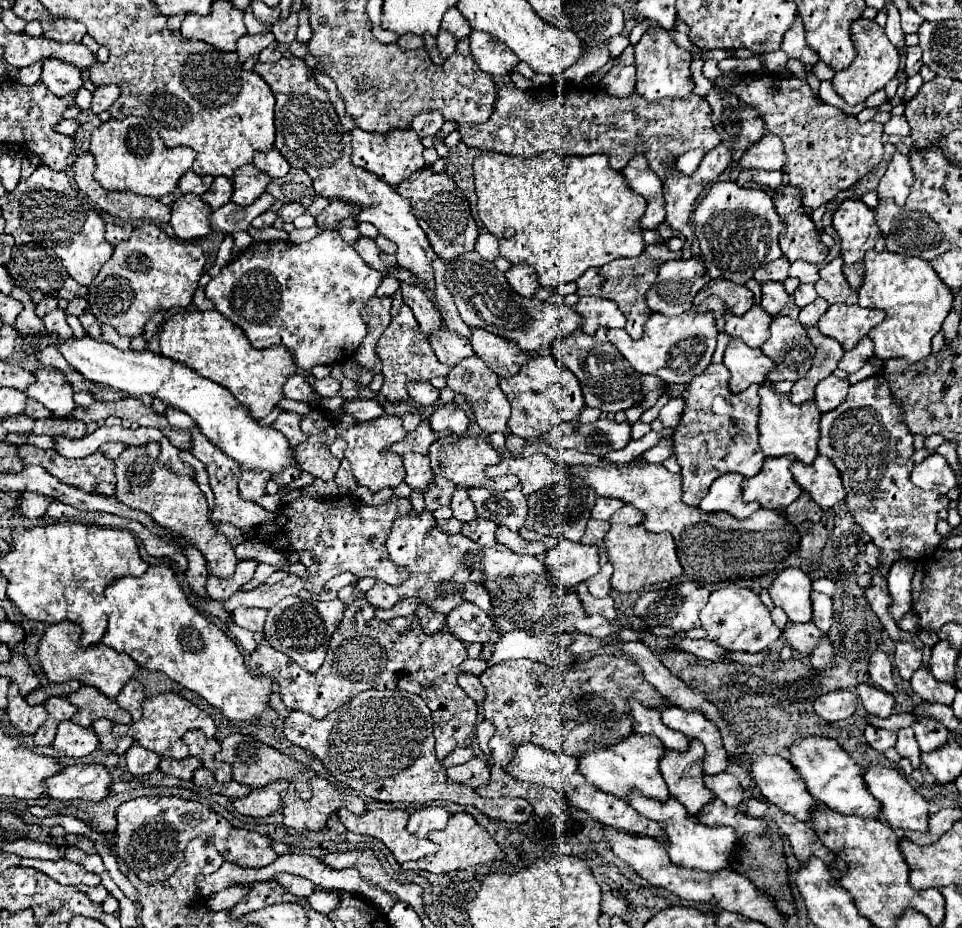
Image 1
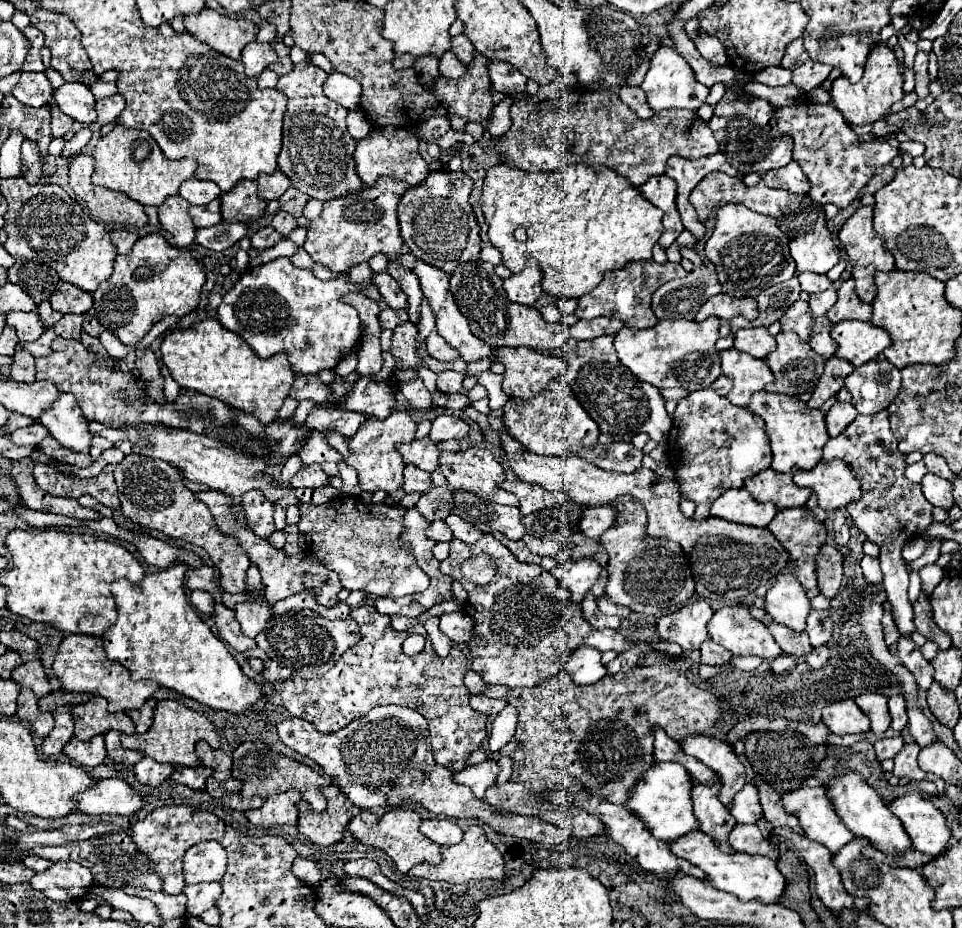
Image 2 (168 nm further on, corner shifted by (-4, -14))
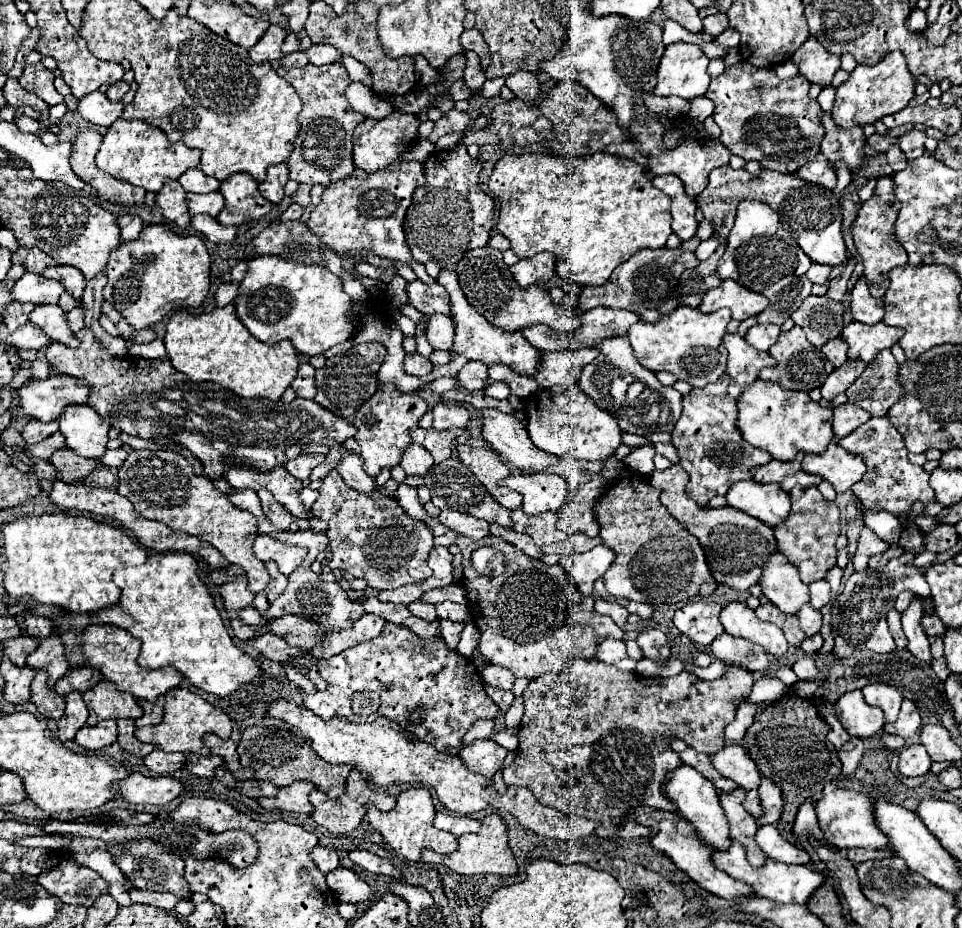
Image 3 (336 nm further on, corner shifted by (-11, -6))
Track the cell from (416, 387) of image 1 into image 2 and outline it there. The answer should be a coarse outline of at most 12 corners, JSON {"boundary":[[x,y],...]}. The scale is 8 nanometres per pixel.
{"boundary":[[421,378],[401,386],[407,402],[417,410],[433,406],[431,394]]}

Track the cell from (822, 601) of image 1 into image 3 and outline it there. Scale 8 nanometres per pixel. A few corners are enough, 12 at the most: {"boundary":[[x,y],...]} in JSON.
{"boundary":[[810,604],[796,612],[808,638],[820,632],[822,616]]}

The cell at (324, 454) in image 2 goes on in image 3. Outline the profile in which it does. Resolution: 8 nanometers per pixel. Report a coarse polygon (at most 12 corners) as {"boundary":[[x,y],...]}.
{"boundary":[[342,448],[338,472],[362,494],[378,490],[376,478],[364,472],[360,456]]}

